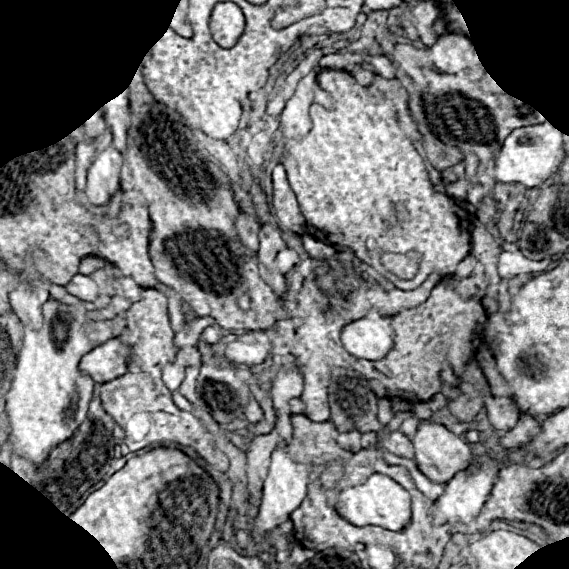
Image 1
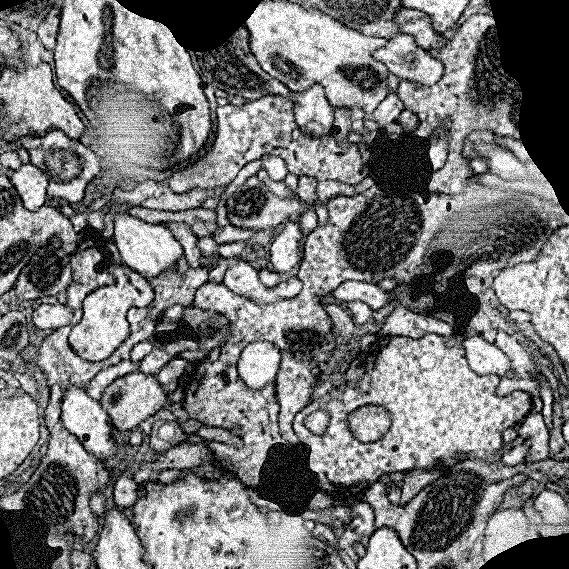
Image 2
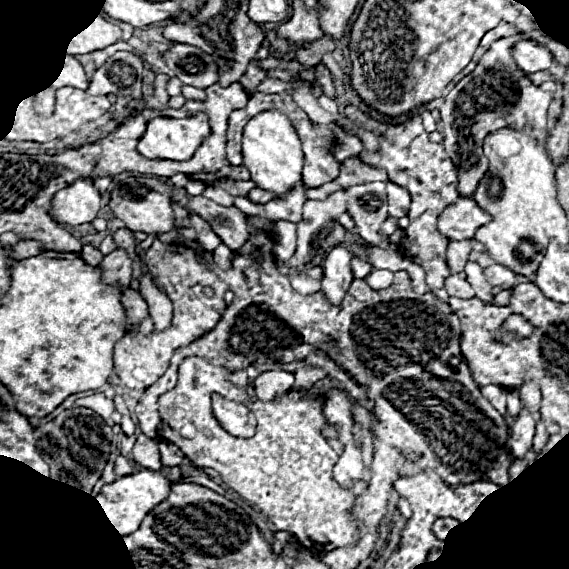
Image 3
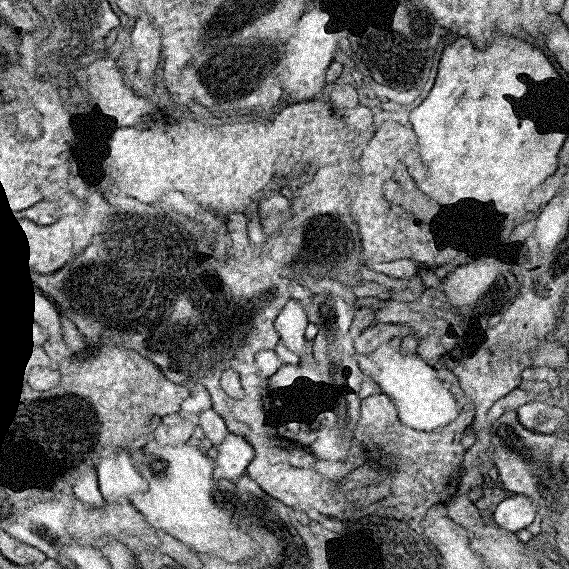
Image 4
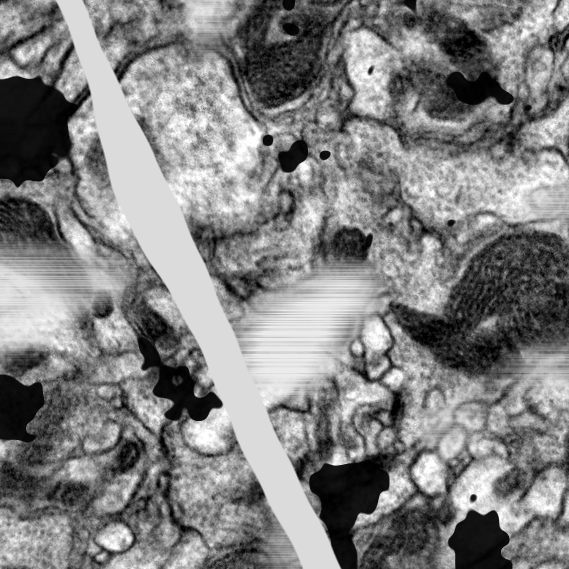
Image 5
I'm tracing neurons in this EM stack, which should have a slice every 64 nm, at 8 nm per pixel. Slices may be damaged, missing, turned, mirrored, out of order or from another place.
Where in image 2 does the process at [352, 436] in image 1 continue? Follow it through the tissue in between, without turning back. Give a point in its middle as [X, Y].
[172, 314]

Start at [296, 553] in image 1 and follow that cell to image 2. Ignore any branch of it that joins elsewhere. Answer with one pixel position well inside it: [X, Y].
[8, 233]

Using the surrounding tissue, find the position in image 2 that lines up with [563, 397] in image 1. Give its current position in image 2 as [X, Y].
[147, 537]

